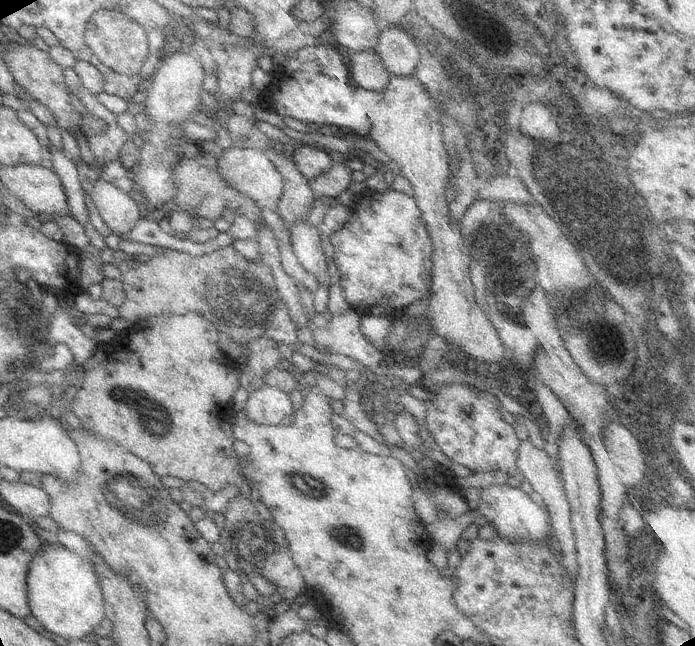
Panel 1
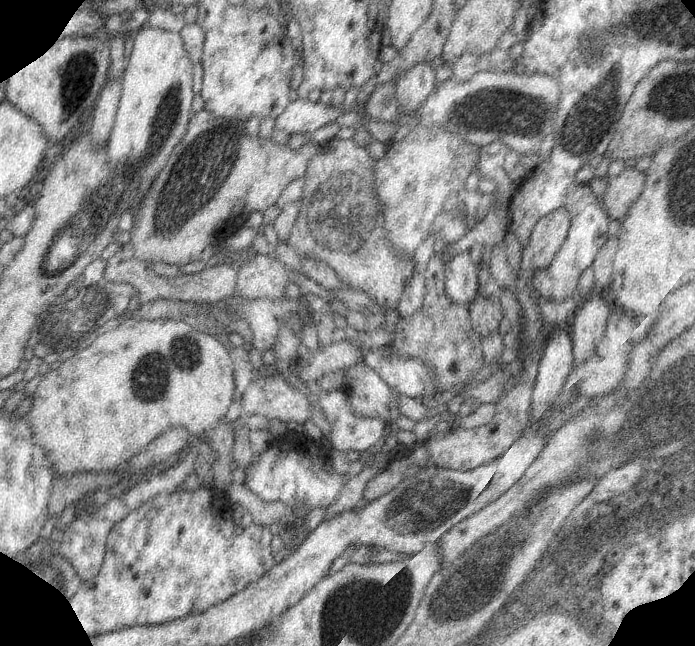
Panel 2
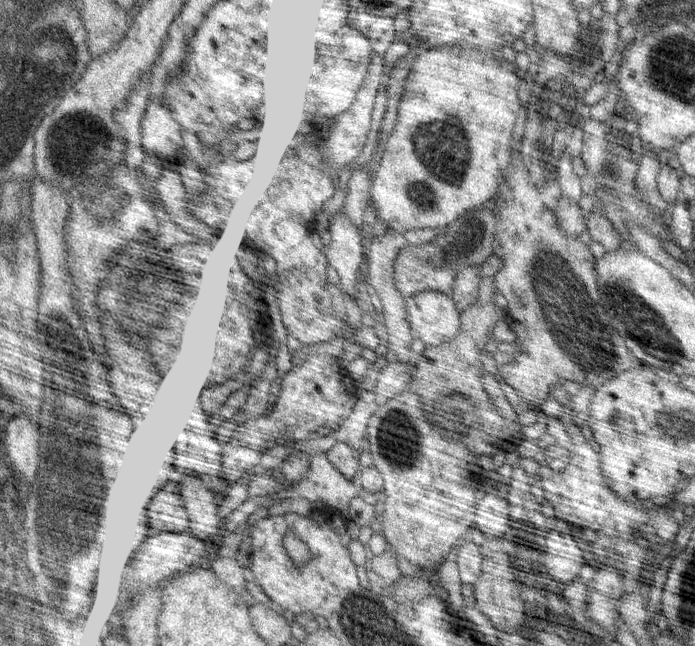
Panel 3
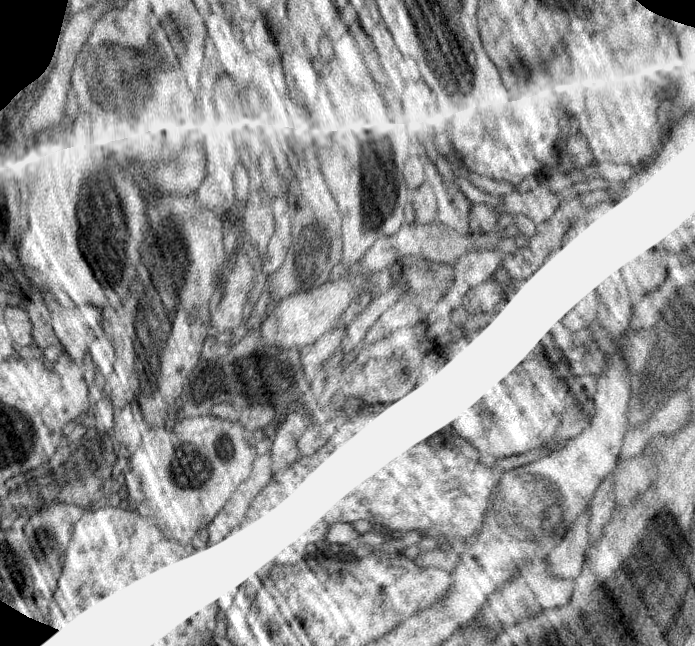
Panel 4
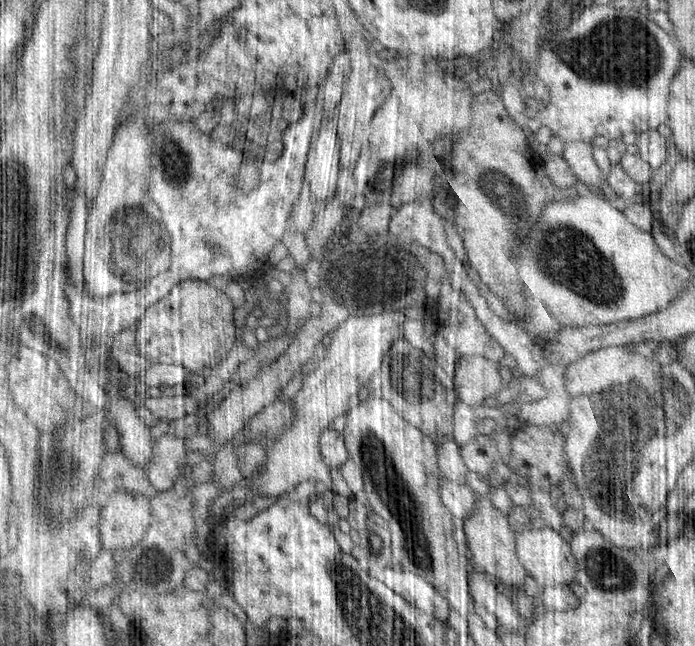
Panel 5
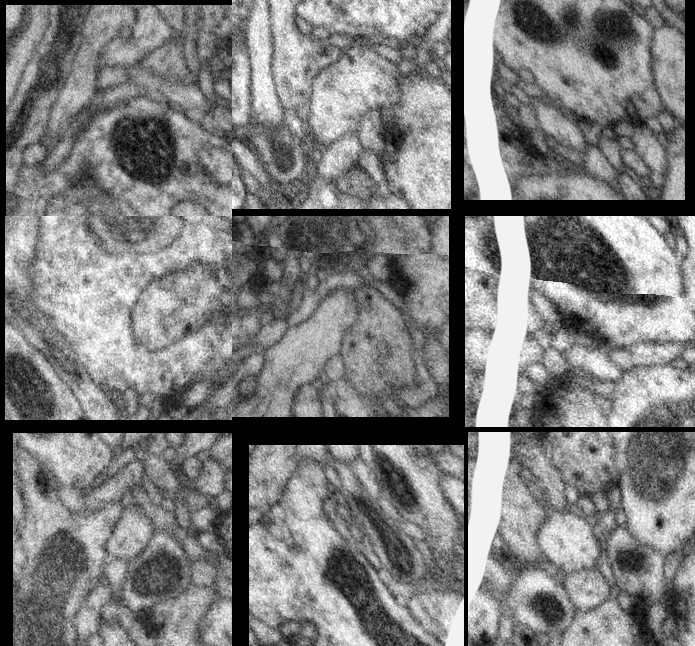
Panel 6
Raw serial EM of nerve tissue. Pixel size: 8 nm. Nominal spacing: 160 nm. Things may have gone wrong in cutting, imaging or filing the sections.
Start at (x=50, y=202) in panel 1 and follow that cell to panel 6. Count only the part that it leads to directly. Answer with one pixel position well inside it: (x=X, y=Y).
(x=569, y=542)

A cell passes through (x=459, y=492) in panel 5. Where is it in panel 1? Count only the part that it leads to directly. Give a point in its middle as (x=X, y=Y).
(x=119, y=213)

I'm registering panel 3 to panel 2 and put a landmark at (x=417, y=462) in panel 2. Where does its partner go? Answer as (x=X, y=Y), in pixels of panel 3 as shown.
(x=242, y=317)

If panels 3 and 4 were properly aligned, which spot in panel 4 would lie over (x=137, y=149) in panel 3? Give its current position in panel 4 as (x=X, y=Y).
(x=477, y=544)

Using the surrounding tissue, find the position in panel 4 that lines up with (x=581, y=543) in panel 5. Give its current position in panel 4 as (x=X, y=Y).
(x=227, y=4)

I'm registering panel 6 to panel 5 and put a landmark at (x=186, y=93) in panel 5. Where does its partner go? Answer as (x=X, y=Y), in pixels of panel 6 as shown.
(x=152, y=95)

